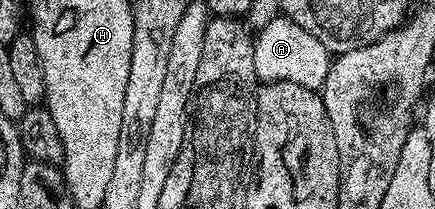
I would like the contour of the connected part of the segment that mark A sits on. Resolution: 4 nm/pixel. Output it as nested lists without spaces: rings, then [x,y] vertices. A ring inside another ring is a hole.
[[[286,17],[275,18],[271,25],[256,32],[253,56],[255,73],[261,83],[298,83],[312,91],[325,86],[331,62],[331,53],[323,41],[319,41],[319,37],[311,37],[303,25],[295,25],[295,21]]]

